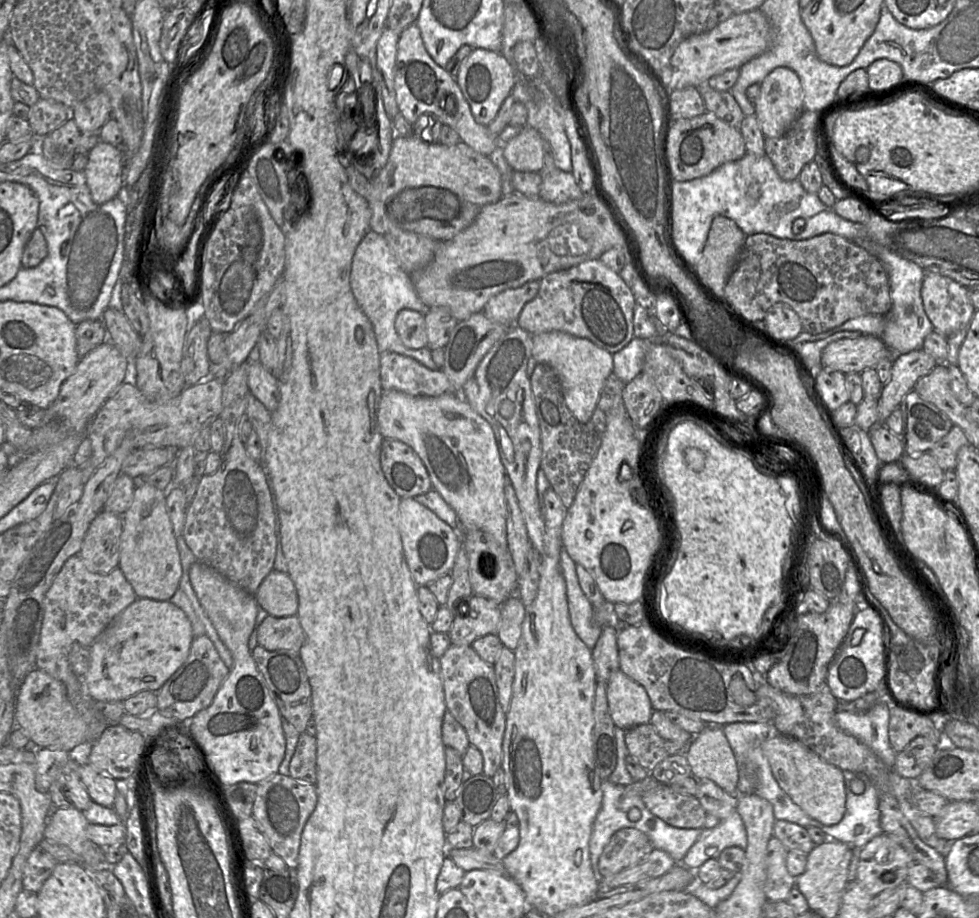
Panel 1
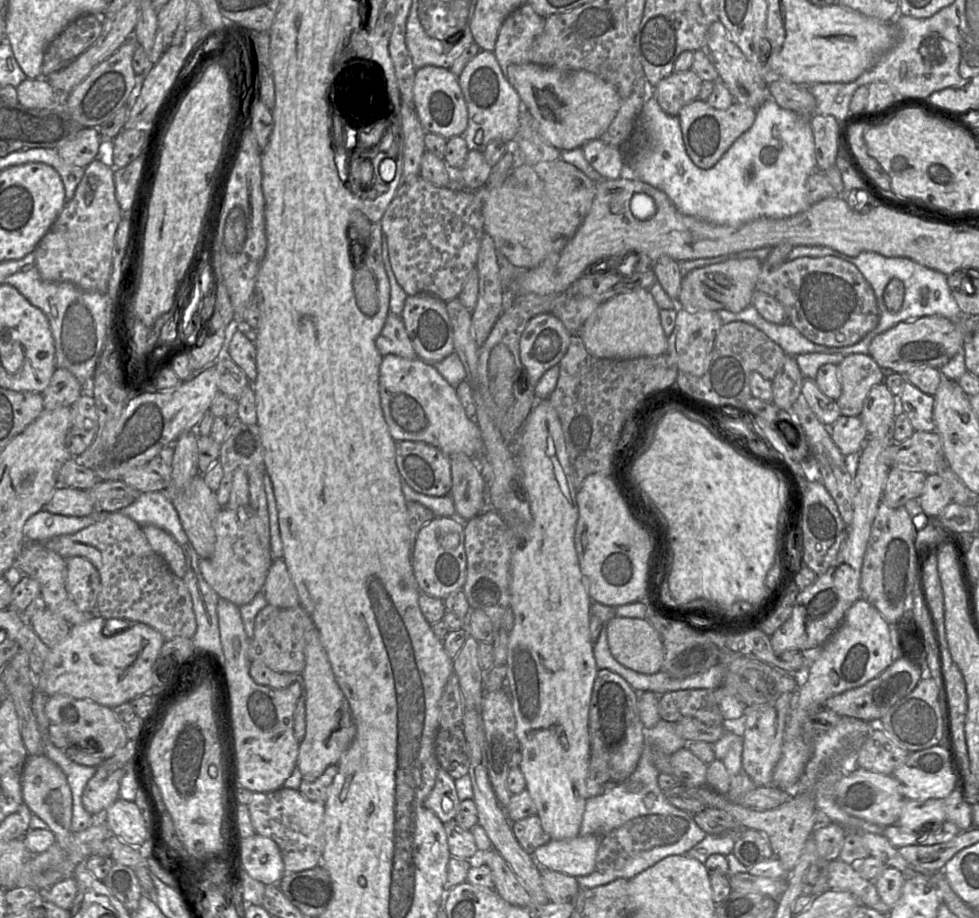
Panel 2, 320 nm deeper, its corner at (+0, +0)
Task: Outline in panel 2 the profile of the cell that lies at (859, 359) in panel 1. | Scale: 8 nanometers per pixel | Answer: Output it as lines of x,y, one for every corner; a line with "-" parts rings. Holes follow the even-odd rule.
924,316
915,321
904,321
875,336
870,343
868,354
883,371
906,374
917,367
936,367
940,370
958,351
963,348
963,333
960,322
939,316

